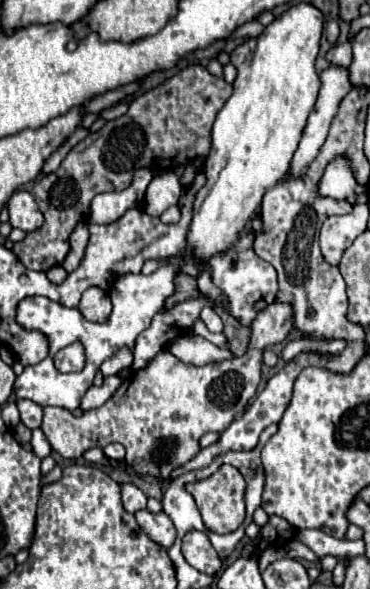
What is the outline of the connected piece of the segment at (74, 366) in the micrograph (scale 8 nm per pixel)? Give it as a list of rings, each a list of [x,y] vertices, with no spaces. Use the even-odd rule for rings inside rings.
[[[74,342],[62,348],[55,355],[54,364],[60,372],[80,372],[82,370],[82,344]]]

